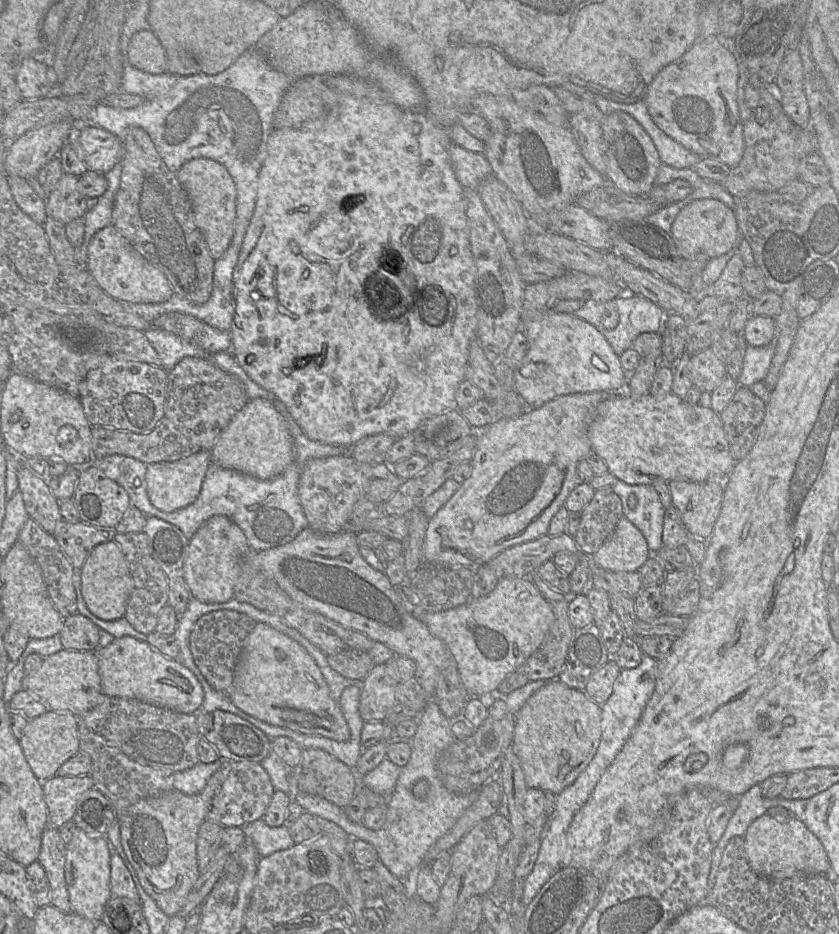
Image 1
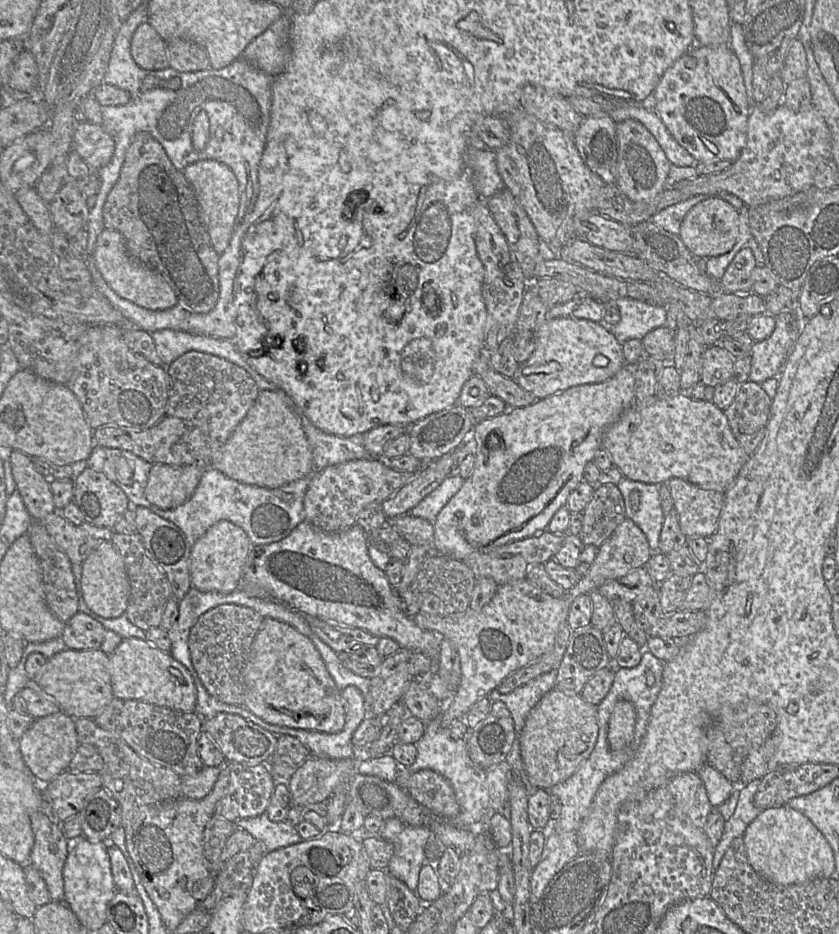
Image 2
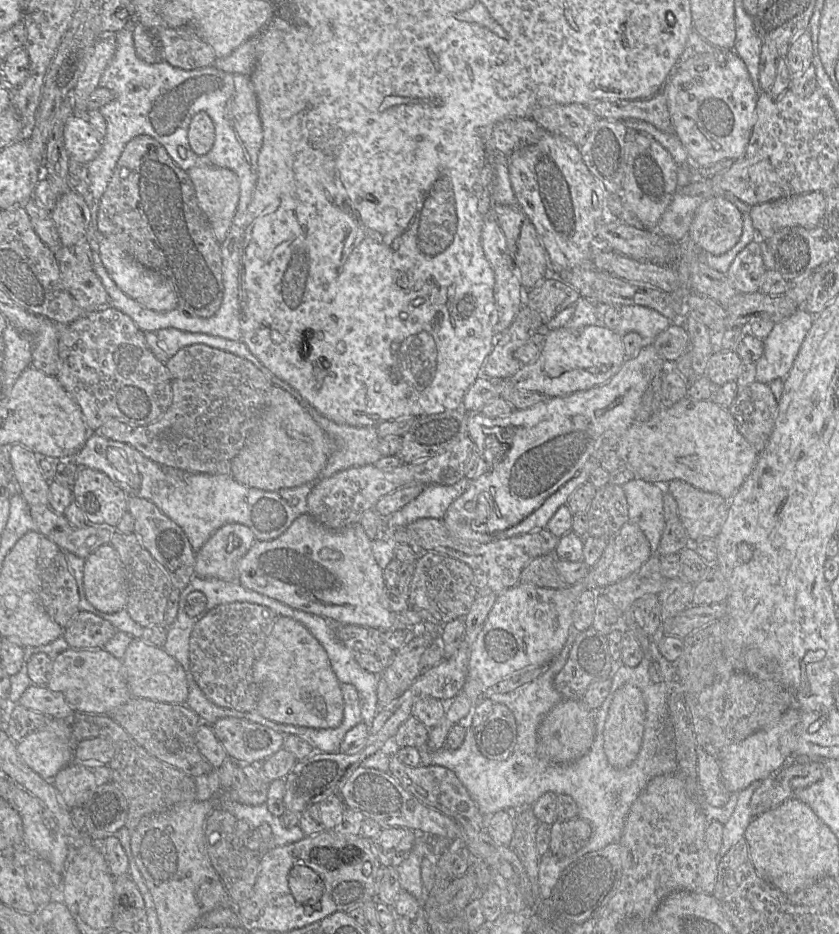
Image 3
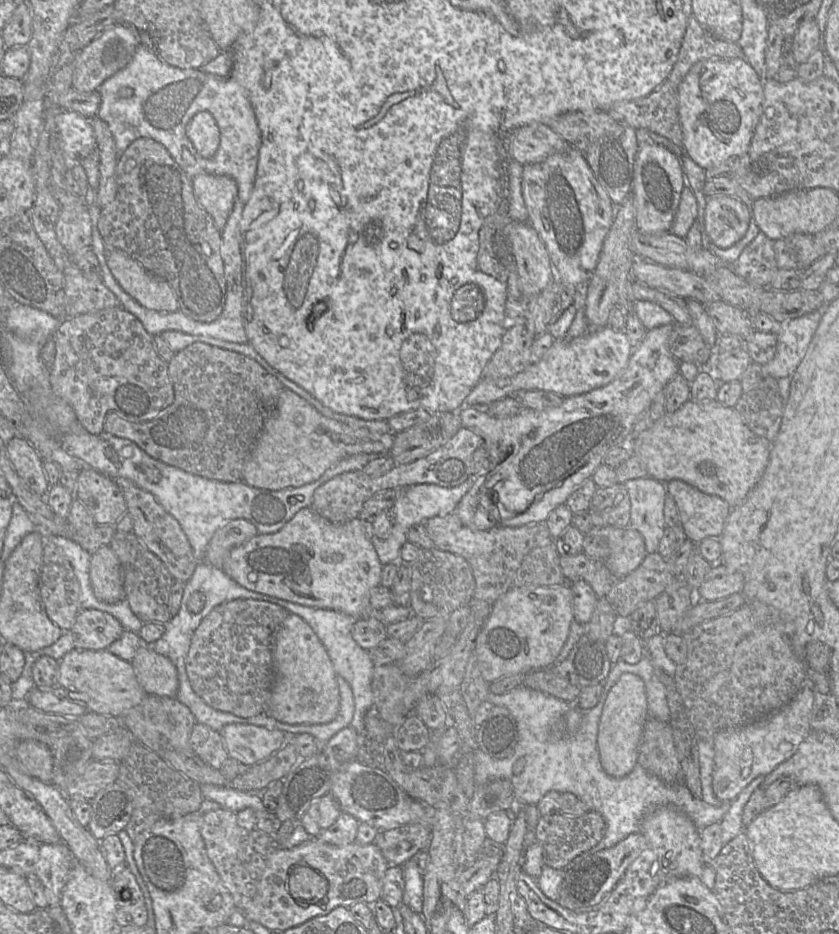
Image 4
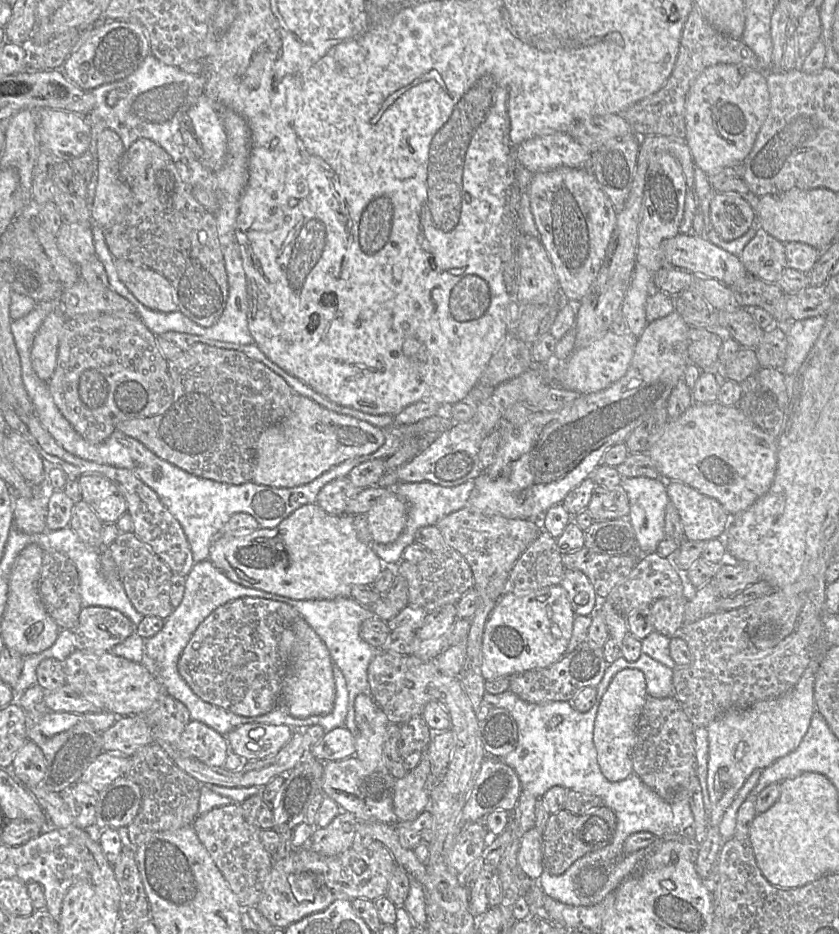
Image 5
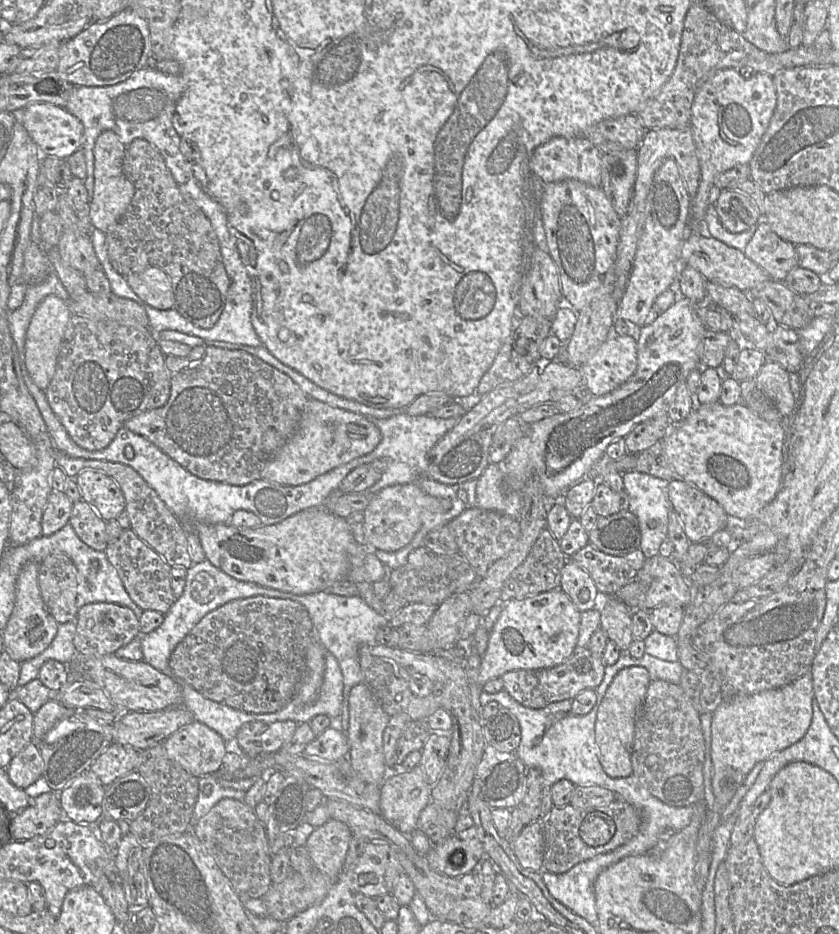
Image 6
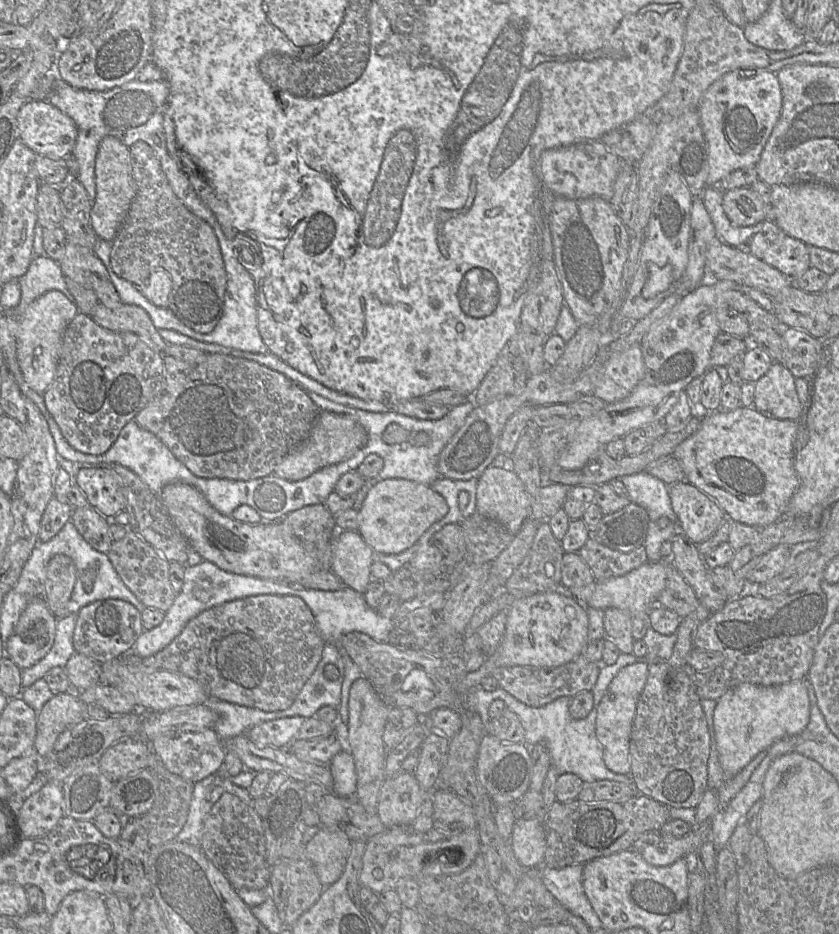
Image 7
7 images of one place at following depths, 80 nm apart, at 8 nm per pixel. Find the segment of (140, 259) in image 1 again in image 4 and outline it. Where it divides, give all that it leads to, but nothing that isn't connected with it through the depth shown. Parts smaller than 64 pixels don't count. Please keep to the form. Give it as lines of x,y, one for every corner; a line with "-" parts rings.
106,247
106,261
119,285
144,307
158,312
175,312
179,303
171,285
147,271
127,253

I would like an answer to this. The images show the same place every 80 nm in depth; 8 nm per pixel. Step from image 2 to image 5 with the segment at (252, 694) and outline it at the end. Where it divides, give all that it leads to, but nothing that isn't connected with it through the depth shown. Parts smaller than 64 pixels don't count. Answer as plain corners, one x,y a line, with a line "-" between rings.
299,617
283,632
279,654
287,665
279,706
285,706
288,713
295,718
330,713
336,697
334,664
326,645
303,617

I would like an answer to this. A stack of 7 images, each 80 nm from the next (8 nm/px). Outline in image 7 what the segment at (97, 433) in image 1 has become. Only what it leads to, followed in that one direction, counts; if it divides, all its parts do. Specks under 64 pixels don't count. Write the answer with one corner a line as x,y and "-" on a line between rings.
205,353
195,361
183,361
165,355
164,366
166,379
165,390
160,396
142,409
134,420
142,429
153,433
160,439
171,453
198,477
248,481
271,475
276,466
307,438
320,413
318,406
298,384
294,383
284,374
251,360
217,353

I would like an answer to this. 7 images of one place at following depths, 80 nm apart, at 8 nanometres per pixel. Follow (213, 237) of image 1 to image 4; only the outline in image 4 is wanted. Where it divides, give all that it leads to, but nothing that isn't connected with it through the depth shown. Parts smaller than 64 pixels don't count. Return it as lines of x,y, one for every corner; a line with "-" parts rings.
198,174
191,179
197,203
212,217
222,232
237,196
237,183
229,176

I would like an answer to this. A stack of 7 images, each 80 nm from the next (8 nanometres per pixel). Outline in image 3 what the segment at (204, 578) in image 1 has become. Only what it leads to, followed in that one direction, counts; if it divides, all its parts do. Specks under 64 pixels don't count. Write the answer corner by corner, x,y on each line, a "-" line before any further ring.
227,523
221,526
196,553
195,575
238,581
238,562
255,541
254,533
246,525

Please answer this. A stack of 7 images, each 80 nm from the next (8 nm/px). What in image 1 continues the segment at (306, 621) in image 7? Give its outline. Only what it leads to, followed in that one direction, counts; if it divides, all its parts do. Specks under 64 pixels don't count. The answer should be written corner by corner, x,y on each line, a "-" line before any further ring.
217,610
200,617
190,635
193,660
209,685
230,697
234,670
248,635
257,625
251,617
234,610

